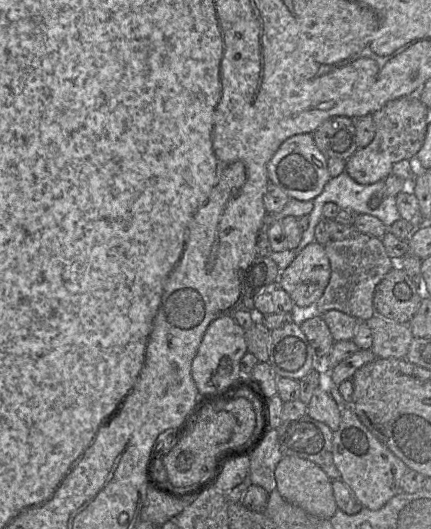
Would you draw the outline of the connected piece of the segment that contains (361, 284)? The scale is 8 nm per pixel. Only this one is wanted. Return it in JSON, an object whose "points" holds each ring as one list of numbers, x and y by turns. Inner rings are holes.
{"points":[[359,233,343,240,330,240,324,245,331,276,322,296,316,302,318,312,339,310,360,322,366,322,374,314,374,292,381,279,397,263,386,252,382,238]]}

